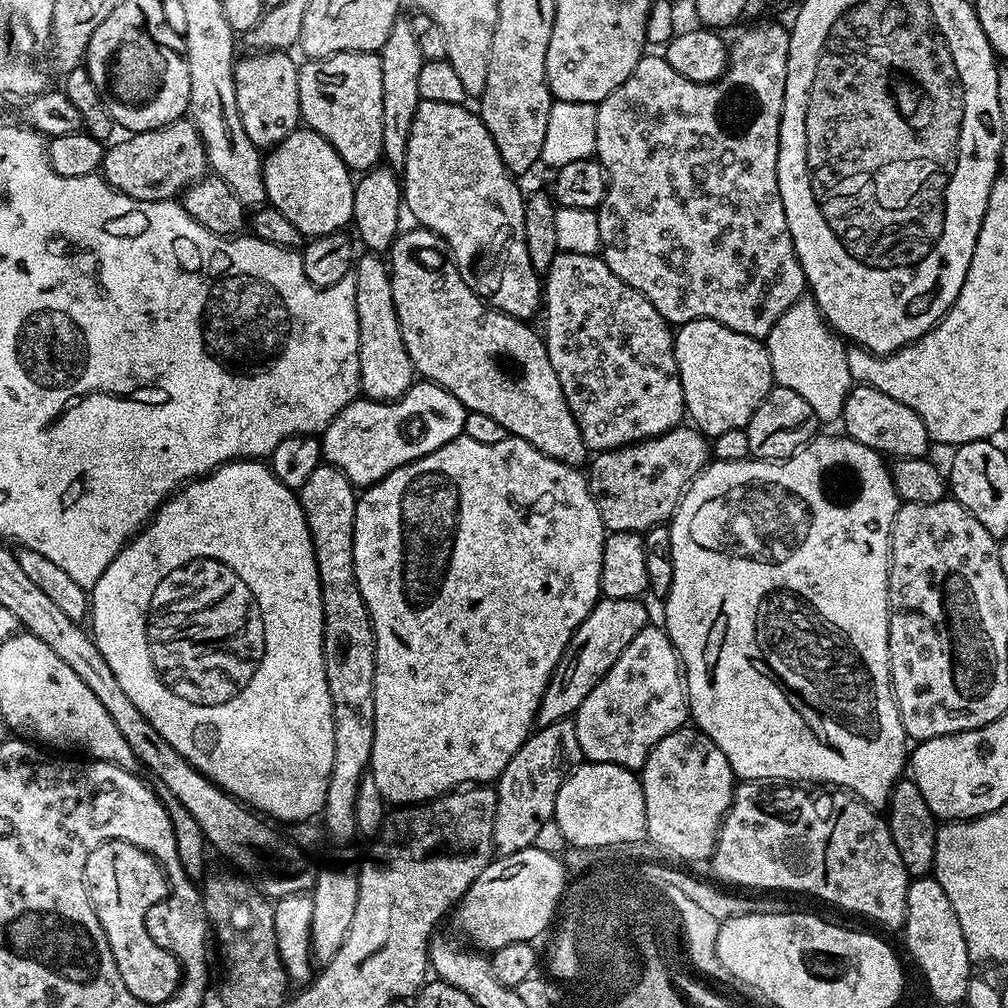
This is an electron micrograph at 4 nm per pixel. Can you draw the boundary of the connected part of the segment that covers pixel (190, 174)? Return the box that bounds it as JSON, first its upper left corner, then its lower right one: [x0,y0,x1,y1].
[102,118,209,200]

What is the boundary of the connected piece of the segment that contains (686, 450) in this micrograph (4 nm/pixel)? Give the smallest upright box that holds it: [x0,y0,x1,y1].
[586,428,710,534]

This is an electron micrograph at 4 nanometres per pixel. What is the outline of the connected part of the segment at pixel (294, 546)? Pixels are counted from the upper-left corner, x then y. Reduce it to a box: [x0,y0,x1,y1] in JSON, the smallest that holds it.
[90,458,334,822]

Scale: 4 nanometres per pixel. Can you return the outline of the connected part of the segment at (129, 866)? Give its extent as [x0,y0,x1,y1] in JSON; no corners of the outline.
[84,838,182,1007]

